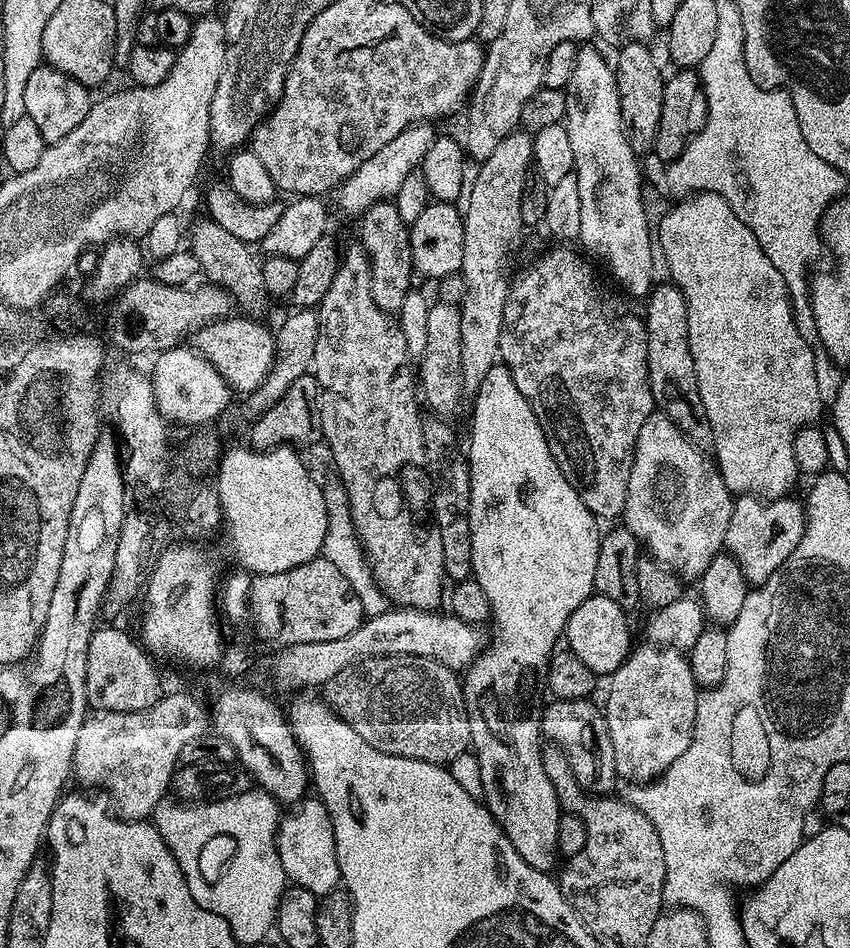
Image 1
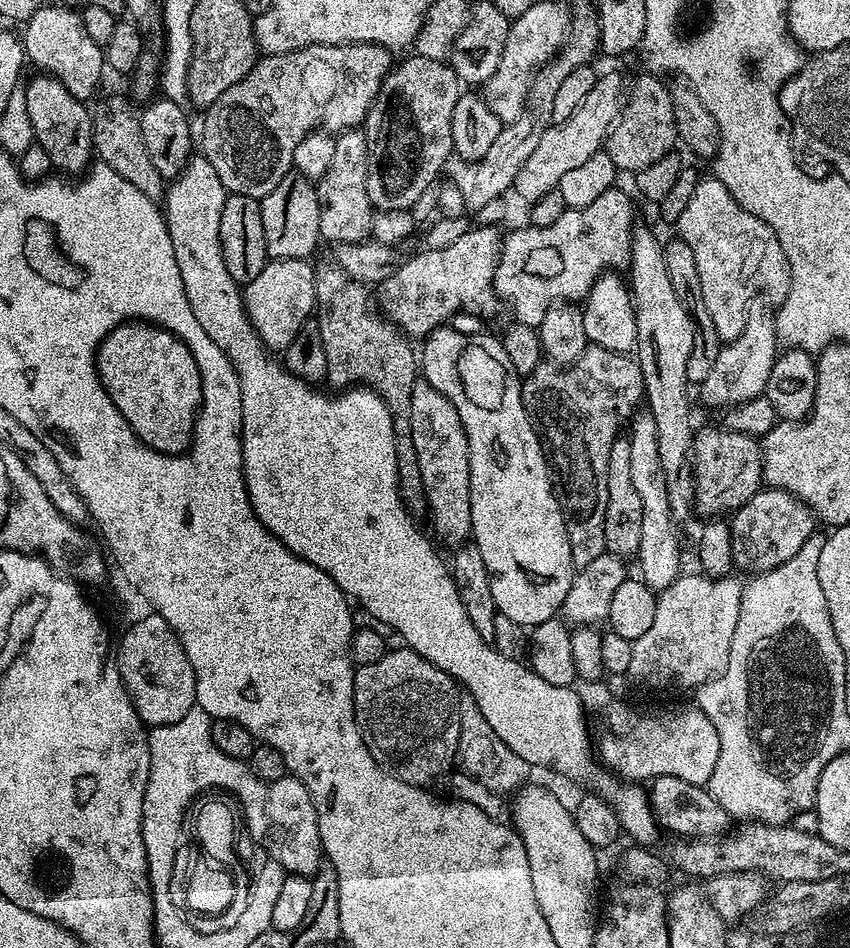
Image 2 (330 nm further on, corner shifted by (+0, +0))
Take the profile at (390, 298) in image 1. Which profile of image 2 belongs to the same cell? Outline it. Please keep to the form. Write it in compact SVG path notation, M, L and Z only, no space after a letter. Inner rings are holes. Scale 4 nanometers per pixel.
M409 55L409 60L397 63L378 90L376 100L370 106L366 121L368 138L368 177L366 190L370 194L373 209L412 210L424 196L424 191L436 180L440 167L447 162L452 150L452 119L454 106L462 95L462 82L456 77L451 63L432 61L430 58Z

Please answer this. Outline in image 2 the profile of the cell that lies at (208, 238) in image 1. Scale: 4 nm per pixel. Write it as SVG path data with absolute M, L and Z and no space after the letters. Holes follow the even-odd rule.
M102 96L95 101L97 104L92 117L92 147L99 163L110 166L110 170L118 170L118 174L122 174L122 178L126 178L130 186L142 190L146 198L150 198L153 202L163 201L166 177L158 174L158 170L154 170L154 162L150 162L150 154L146 154L146 142L142 142L140 118L135 111L132 113L129 97Z

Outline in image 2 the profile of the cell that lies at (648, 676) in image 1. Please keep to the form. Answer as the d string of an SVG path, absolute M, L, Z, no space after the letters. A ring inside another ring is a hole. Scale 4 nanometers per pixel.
M681 574L668 588L664 589L656 597L656 609L654 610L654 623L650 625L650 630L642 634L642 638L632 641L632 653L630 654L630 670L628 676L636 679L644 688L692 688L699 689L700 685L707 680L720 676L726 670L726 662L730 662L730 642L734 638L734 626L738 626L738 614L740 613L740 599L744 593L741 581L735 580L735 575L717 576L715 578L703 574L687 576Z

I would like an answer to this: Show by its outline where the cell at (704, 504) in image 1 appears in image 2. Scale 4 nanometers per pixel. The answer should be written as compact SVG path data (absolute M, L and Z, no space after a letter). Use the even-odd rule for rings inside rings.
M749 311L742 334L721 347L718 362L714 362L710 374L706 374L704 383L699 385L701 398L712 408L724 410L733 404L741 404L764 395L764 387L770 378L770 370L774 370L778 355L778 341L773 317L769 313L767 316L764 312L756 311Z

